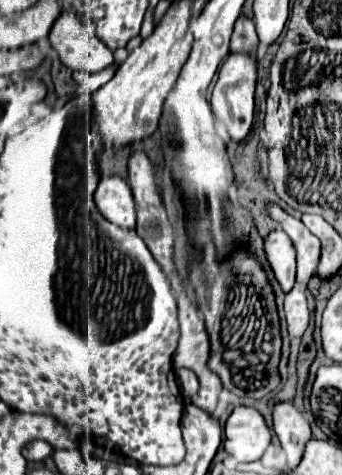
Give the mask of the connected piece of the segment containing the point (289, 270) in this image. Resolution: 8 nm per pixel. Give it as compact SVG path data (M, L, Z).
M276 229L266 237L266 255L274 269L276 279L282 285L282 291L288 293L294 287L296 277L296 251L290 237Z

